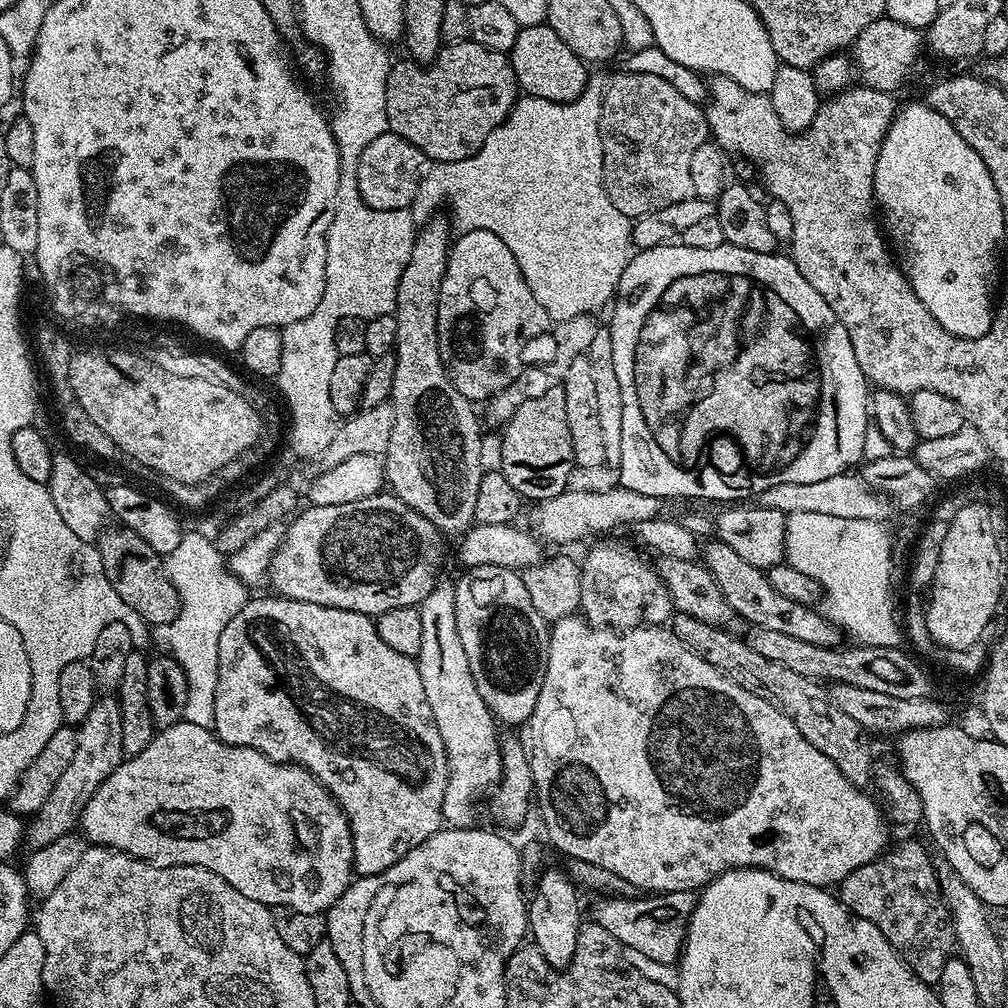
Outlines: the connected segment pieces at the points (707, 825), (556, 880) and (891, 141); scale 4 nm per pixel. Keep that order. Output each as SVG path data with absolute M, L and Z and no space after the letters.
M580 614L567 616L566 618L555 621L555 623L551 625L548 634L546 678L542 678L542 690L538 693L538 702L534 706L534 714L528 720L526 728L527 731L532 731L530 759L532 762L532 787L534 789L534 798L538 803L538 808L540 804L540 816L544 819L544 828L548 831L548 836L552 839L553 846L556 847L558 851L565 852L573 861L581 860L582 862L590 862L596 866L605 867L606 870L610 870L610 873L625 879L626 882L632 884L635 889L641 890L646 894L696 892L697 890L703 889L704 885L711 882L715 876L721 876L723 872L728 872L732 868L764 868L768 872L772 872L776 876L781 876L787 880L802 882L803 884L809 884L815 888L827 889L829 886L839 885L840 881L845 880L858 866L866 866L871 860L875 860L890 844L890 839L888 840L889 825L886 823L883 815L880 817L880 812L876 809L875 802L867 796L869 793L865 791L865 789L855 788L838 770L838 766L834 766L834 762L830 762L830 758L826 758L826 754L822 754L822 750L814 750L814 746L810 746L810 742L806 742L806 738L802 738L798 726L794 726L794 722L790 722L790 718L786 718L786 714L782 714L782 710L778 710L766 698L758 698L758 694L750 694L750 690L738 686L738 682L730 682L730 678L726 678L726 674L722 674L714 666L710 666L710 662L706 662L701 656L691 652L691 650L672 633L671 627L668 626L641 626L638 628L629 628L627 630L601 628L589 624L588 621L584 619L583 615Z
M548 866L541 871L534 891L527 901L531 943L542 954L544 963L550 968L567 968L574 958L574 946L578 946L578 930L582 923L579 894L581 895L577 885L564 868Z
M928 103L908 104L905 108L903 105L899 109L896 119L892 121L892 128L882 142L882 150L878 154L878 162L874 166L872 195L882 213L882 224L886 229L887 239L891 241L894 248L894 243L896 243L895 251L898 256L898 251L900 251L899 259L902 261L902 271L907 276L914 294L918 294L922 306L926 306L926 310L930 310L930 314L934 314L936 321L950 334L965 336L971 340L986 334L990 330L994 315L992 287L996 284L996 251L999 250L1000 243L1004 240L1004 224L1006 224L1006 218L1002 214L1002 202L998 198L998 186L994 186L994 178L990 178L990 170L986 170L986 162L982 162L982 158L978 158L978 154L962 138L962 134L958 134L958 130L954 130L954 126L950 126L950 122L946 122L946 118L942 118L942 114L935 112Z

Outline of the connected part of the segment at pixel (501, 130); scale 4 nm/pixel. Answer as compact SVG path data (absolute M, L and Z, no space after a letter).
M596 78L589 79L584 93L569 104L521 95L512 113L473 156L449 164L433 163L425 171L424 181L410 205L412 215L424 222L448 203L457 229L469 232L481 228L496 232L510 246L530 286L530 294L538 298L538 306L546 310L552 322L586 316L595 313L595 308L604 303L607 305L615 297L622 270L626 270L634 252L633 221L610 202L604 185L600 137L603 101L604 90Z

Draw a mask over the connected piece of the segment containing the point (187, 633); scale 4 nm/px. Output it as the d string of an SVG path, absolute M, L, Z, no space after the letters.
M187 529L178 546L168 552L164 558L165 572L174 583L176 593L180 596L179 613L170 623L157 625L154 629L154 640L163 655L175 658L182 666L187 678L187 700L184 719L191 724L212 728L214 722L214 694L217 692L218 641L226 624L234 620L235 615L250 599L247 585L231 572L225 555L217 550L215 541L198 530Z

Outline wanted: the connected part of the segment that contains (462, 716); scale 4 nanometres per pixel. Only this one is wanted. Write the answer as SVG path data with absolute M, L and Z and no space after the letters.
M437 583L418 607L422 618L422 650L414 659L418 674L422 674L422 690L426 690L426 702L430 702L438 734L442 734L444 749L448 755L448 781L446 794L442 798L444 824L449 828L470 828L477 823L476 803L499 785L500 776L504 773L502 740L501 737L496 737L498 721L486 706L482 694L478 694L478 686L470 670L470 658L466 658L466 649L462 646L462 638L458 636L455 587L451 583Z

